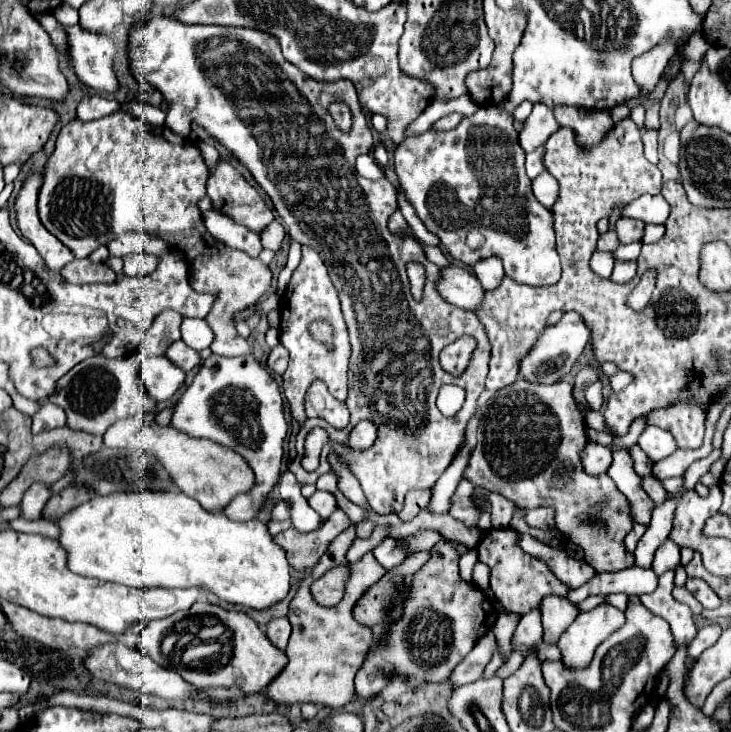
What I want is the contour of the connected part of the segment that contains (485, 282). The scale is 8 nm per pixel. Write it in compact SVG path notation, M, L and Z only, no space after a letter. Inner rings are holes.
M497 256L479 260L479 262L473 266L473 270L475 270L475 276L479 278L479 282L481 282L481 286L483 286L485 290L497 288L497 282L501 282L501 278L505 276L501 258L497 258Z

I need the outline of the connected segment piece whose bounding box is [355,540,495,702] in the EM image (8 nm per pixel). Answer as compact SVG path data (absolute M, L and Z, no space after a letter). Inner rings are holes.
M441 540L433 546L429 562L415 574L413 590L405 600L403 616L391 626L385 638L377 640L377 650L367 656L363 668L355 678L355 696L369 700L377 696L385 686L385 676L395 672L409 676L407 688L415 688L419 680L445 682L451 670L471 652L477 640L493 626L495 608L491 602L459 576L459 552L451 542ZM487 608L487 612L483 610Z

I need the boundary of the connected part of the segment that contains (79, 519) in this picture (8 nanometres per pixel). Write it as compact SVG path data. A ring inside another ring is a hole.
M173 490L173 492L133 492L133 494L111 494L105 498L91 498L89 502L73 508L65 518L61 518L59 522L61 528L61 546L65 546L69 550L69 570L73 570L75 574L87 576L87 578L97 578L97 580L105 580L105 582L115 582L115 584L123 584L123 586L135 586L135 588L207 588L209 592L213 592L219 600L225 600L229 604L239 604L239 606L247 606L253 610L265 610L271 608L275 604L279 604L281 600L287 598L289 590L291 590L291 566L285 558L285 552L275 546L271 534L267 532L267 526L259 520L249 520L249 522L233 522L229 520L225 514L209 514L207 510L201 510L199 502Z

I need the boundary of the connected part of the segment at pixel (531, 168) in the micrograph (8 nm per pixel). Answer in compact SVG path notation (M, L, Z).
M537 146L533 152L527 154L527 160L525 160L525 166L527 166L527 176L529 178L535 178L537 174L541 174L545 170L543 166L543 152L545 148L543 146Z

